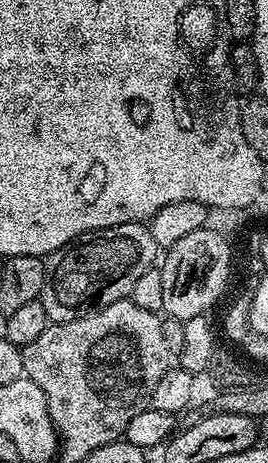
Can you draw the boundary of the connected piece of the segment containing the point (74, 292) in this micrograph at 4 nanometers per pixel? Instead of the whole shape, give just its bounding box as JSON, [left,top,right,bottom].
[40,222,159,324]

